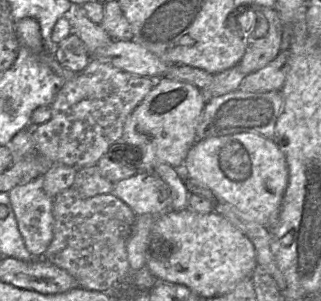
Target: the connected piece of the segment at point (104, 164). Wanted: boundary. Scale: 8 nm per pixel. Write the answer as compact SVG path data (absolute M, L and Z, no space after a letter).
M118 142L109 148L96 165L104 178L115 184L137 174L139 160L132 148L127 148L123 143Z

